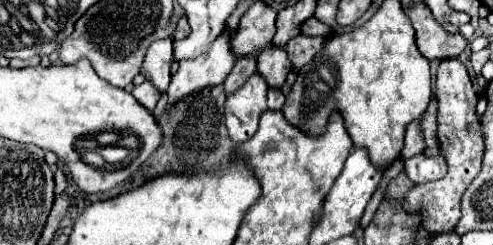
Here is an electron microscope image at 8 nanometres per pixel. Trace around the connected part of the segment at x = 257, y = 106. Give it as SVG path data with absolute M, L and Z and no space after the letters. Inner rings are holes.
M254 73L236 93L230 93L226 97L224 117L232 141L244 143L258 131L260 115L268 111L266 91L266 79L260 73Z

